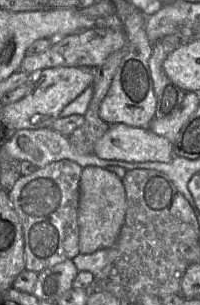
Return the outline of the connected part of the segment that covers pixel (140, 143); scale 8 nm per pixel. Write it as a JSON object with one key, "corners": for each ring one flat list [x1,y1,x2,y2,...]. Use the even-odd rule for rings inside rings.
{"corners":[[124,123,110,125,97,141,94,154,102,159,127,162,170,162,173,143,153,133,148,127,133,127]]}

